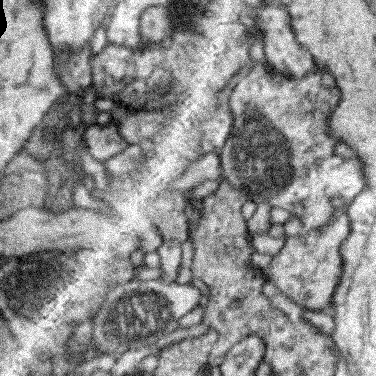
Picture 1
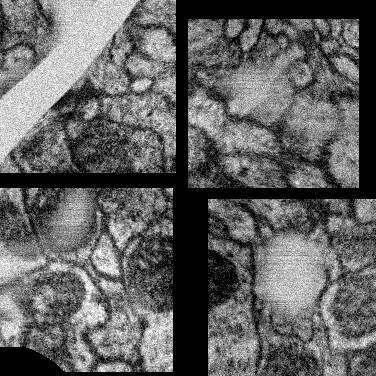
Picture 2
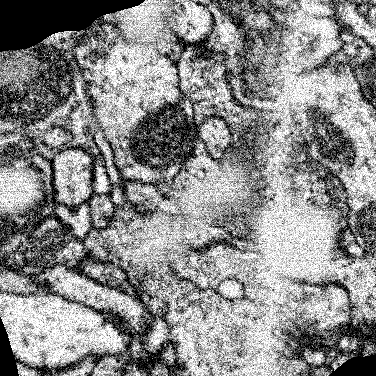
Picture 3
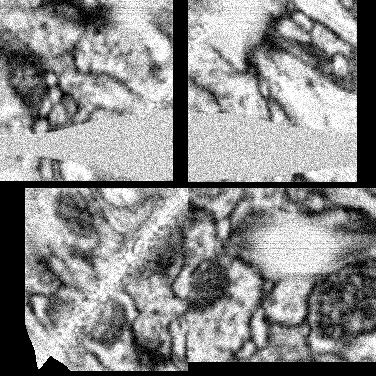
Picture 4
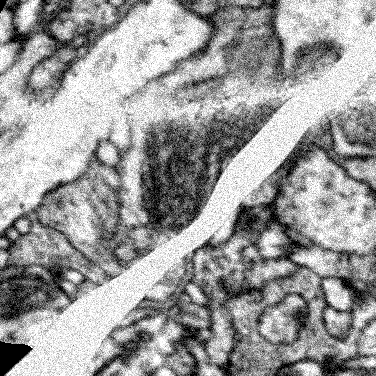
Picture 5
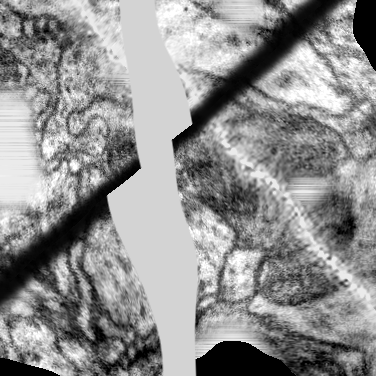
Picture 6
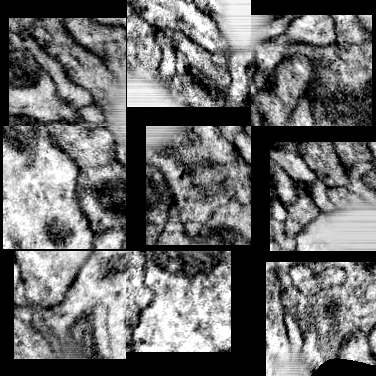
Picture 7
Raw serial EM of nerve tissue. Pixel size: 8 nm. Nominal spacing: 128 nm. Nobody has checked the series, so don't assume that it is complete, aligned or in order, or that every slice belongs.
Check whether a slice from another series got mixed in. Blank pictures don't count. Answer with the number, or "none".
1

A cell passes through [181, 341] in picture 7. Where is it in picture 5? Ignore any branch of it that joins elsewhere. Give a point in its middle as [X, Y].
[338, 210]

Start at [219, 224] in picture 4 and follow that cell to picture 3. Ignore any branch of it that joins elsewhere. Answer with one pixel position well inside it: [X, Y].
[146, 198]

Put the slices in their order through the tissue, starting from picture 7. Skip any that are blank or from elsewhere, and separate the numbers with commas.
7, 2, 3, 4, 6, 5

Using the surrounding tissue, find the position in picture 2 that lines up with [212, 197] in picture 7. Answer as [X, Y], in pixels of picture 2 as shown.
[134, 212]

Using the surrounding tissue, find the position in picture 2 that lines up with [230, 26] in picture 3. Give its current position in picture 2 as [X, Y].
[75, 358]

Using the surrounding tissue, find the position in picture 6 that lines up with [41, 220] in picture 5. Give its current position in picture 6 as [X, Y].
[63, 59]

